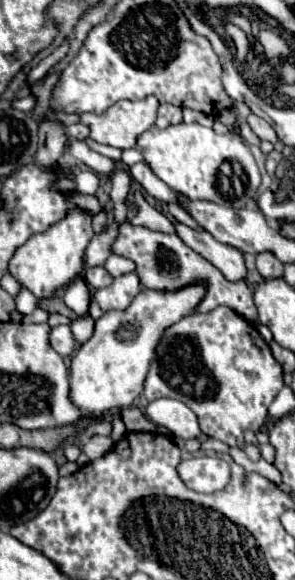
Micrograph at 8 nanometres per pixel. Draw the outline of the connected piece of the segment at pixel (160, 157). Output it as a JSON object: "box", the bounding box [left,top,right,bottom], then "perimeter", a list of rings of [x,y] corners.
{"box":[139,124,261,208],"perimeter":[[[177,124],[165,130],[147,130],[139,140],[145,162],[175,192],[191,196],[191,200],[211,200],[233,208],[255,208],[255,194],[261,174],[255,158],[243,138],[235,132],[223,136],[201,124]]]}

